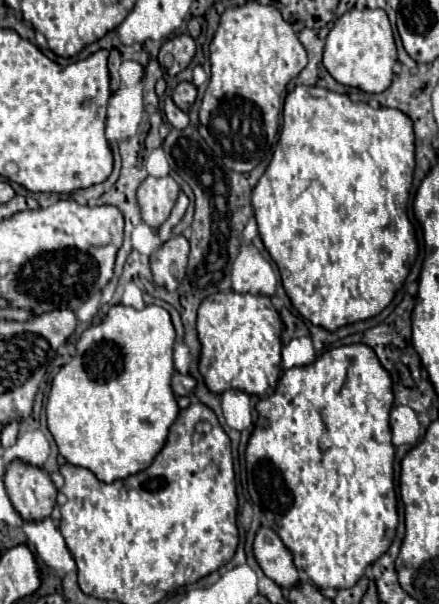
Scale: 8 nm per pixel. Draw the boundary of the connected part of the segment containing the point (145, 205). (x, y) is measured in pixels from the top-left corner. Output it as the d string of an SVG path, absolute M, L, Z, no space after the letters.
M146 177L138 187L142 221L152 229L158 229L168 219L178 191L180 187L172 177Z

